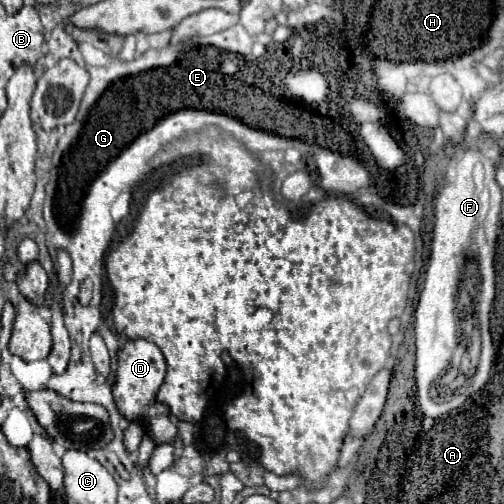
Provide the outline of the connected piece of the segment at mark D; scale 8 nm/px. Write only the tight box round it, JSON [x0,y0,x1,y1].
[112,338,178,444]

